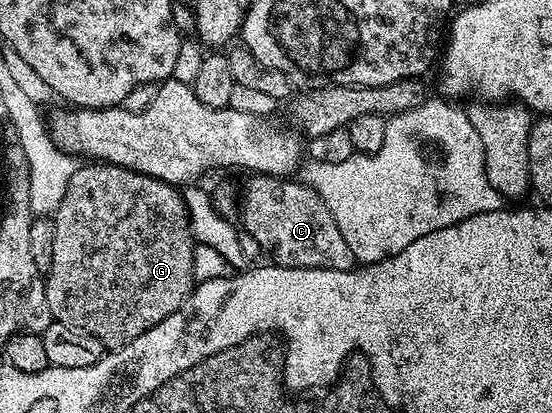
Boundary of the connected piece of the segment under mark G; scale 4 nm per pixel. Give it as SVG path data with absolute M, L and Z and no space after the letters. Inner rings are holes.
M83 163L75 170L75 174L69 179L69 187L61 199L59 208L53 214L55 230L53 231L53 261L52 267L45 274L47 286L47 302L49 311L54 320L65 323L77 331L85 331L93 335L93 339L101 339L104 350L114 351L133 343L137 335L145 335L149 327L157 327L173 311L177 311L185 303L192 289L197 284L195 276L195 246L196 240L191 235L190 219L187 215L186 203L183 202L183 194L176 186L159 181L144 173L138 173L132 169L126 169L120 165L108 165L106 163Z

